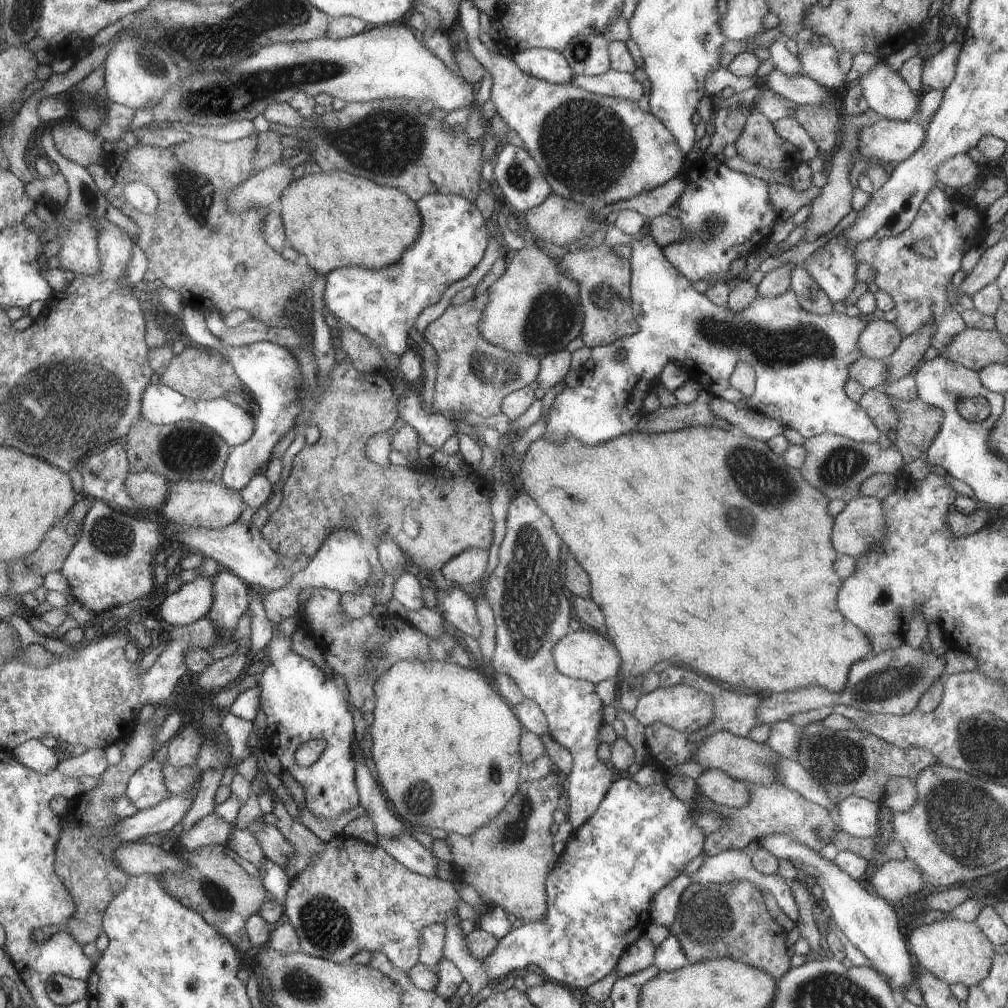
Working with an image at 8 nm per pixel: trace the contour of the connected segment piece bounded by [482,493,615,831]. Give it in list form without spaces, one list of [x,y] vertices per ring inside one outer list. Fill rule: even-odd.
[[[528,496],[511,497],[506,516],[506,534],[499,549],[499,563],[483,586],[482,594],[487,598],[496,619],[496,648],[491,660],[490,669],[494,673],[509,676],[520,688],[526,699],[533,700],[547,716],[549,735],[560,746],[567,748],[573,758],[573,769],[568,774],[568,813],[565,827],[575,831],[584,825],[599,810],[611,786],[615,784],[613,769],[608,769],[605,762],[598,758],[596,750],[601,744],[602,702],[596,694],[596,685],[585,680],[574,680],[560,672],[553,657],[553,649],[559,640],[570,630],[572,606],[564,594],[560,582],[560,556],[562,542],[556,534],[554,523],[547,514]]]

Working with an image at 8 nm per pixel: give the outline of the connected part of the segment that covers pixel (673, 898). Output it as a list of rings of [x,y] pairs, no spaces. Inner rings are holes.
[[[678,875],[655,894],[651,902],[651,922],[670,928],[676,920],[680,897],[691,884],[689,875]]]

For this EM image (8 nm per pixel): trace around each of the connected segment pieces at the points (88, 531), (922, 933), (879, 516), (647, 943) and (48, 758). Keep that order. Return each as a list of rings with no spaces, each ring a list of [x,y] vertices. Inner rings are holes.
[[[97,500],[83,522],[79,542],[71,550],[61,571],[75,600],[97,616],[114,606],[150,595],[154,588],[152,560],[162,544],[164,536],[160,524],[145,517],[135,518],[129,512],[112,510],[108,503]]]
[[[942,919],[922,924],[907,933],[906,940],[914,961],[949,985],[960,983],[970,988],[983,981],[989,975],[995,955],[994,945],[975,921]]]
[[[858,496],[835,516],[831,541],[838,555],[856,558],[881,543],[884,537],[885,517],[877,498]]]
[[[644,933],[634,945],[623,952],[622,958],[616,966],[619,978],[640,972],[652,965],[656,947],[651,936]]]
[[[30,739],[13,750],[13,757],[25,767],[42,774],[56,771],[59,763],[54,749],[46,746],[40,739]]]

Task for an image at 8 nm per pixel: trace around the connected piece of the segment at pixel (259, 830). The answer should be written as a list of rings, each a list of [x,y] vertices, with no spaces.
[[[258,820],[250,823],[248,829],[255,832],[268,859],[281,867],[287,865],[287,862],[295,853],[294,847],[278,827]]]

